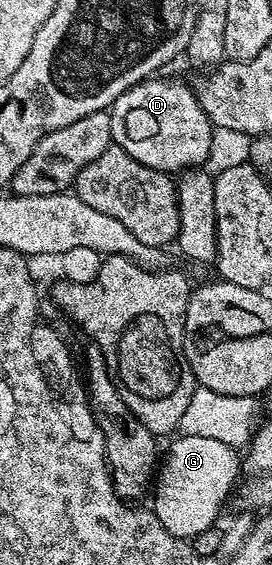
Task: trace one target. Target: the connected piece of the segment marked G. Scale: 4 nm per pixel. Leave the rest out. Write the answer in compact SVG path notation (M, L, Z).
M187 435L178 438L172 443L166 459L164 456L156 478L153 510L167 531L176 537L192 539L195 534L201 534L216 524L219 511L211 506L230 496L234 488L235 474L240 474L241 471L241 455L234 446L222 443L219 439Z

